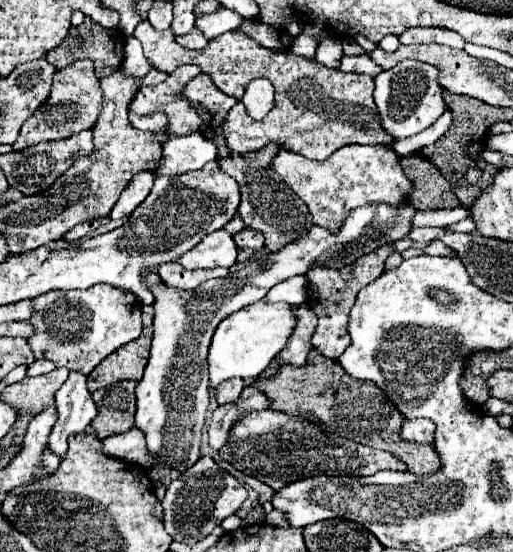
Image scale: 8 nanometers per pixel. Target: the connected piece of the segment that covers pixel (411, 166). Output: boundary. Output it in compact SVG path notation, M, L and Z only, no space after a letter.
M419 155L401 157L403 173L413 181L415 189L409 201L415 209L451 209L459 207L457 197L451 191L451 183L433 167L427 159Z

